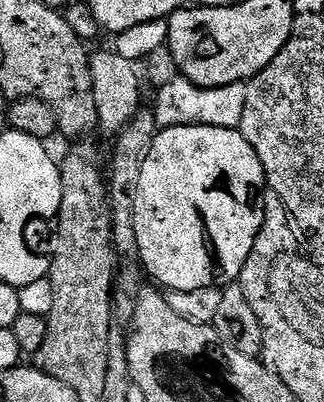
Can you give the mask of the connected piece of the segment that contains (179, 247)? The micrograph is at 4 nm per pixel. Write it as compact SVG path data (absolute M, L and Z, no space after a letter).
M166 126L158 129L155 140L151 144L151 152L147 152L147 160L143 160L143 172L139 172L139 192L135 196L135 240L139 244L139 262L144 273L154 278L158 287L165 290L178 290L179 292L195 292L199 288L221 288L226 284L233 284L240 279L243 268L251 256L251 248L255 248L255 240L261 231L265 219L265 204L263 191L265 189L265 173L263 164L259 164L259 156L255 156L255 148L247 144L241 135L240 129L228 130L222 126Z

